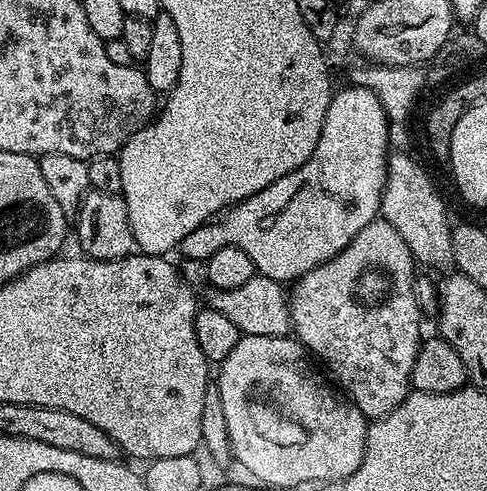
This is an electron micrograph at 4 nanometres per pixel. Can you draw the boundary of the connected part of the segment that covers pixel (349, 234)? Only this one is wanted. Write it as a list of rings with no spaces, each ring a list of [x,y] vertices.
[[[349,86],[350,88],[342,88],[333,93],[328,106],[328,114],[324,116],[324,130],[320,130],[320,142],[316,142],[316,150],[312,150],[312,158],[308,158],[308,162],[304,162],[304,166],[300,166],[296,170],[292,170],[292,174],[284,174],[284,178],[280,178],[276,182],[272,182],[272,186],[264,186],[264,190],[260,190],[256,194],[252,194],[246,200],[240,201],[239,204],[233,205],[221,213],[217,218],[200,225],[196,230],[192,230],[192,234],[184,234],[182,241],[178,243],[177,251],[183,252],[190,260],[198,260],[205,262],[208,258],[212,258],[212,254],[216,254],[216,250],[220,250],[224,246],[236,246],[240,250],[244,250],[244,254],[248,254],[248,258],[252,258],[255,273],[259,276],[267,276],[279,282],[293,282],[307,272],[309,268],[322,261],[330,259],[334,253],[338,252],[354,235],[360,230],[364,230],[364,226],[368,226],[379,215],[382,206],[382,191],[384,190],[384,182],[386,181],[386,162],[392,152],[390,142],[390,119],[384,114],[384,106],[380,106],[380,102],[371,92],[365,88],[357,86]]]

